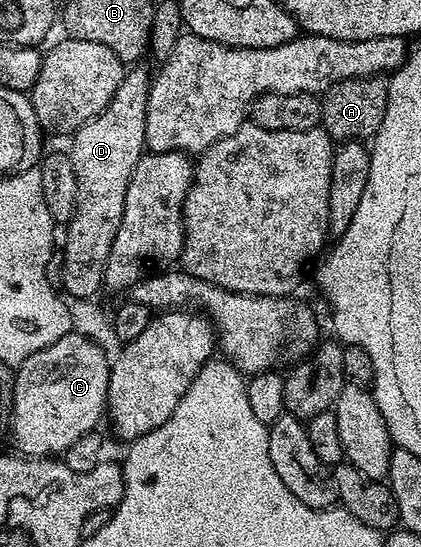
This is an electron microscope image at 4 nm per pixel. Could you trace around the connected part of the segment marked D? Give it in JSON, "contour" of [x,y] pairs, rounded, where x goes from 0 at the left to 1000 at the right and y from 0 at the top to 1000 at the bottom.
{"contour":[[[314,122],[295,137],[287,157],[278,157],[278,172],[268,172],[252,201],[230,208],[230,216],[202,223],[202,230],[185,234],[164,256],[173,318],[183,318],[183,377],[173,399],[154,413],[159,441],[150,446],[145,527],[150,519],[147,532],[183,545],[233,543],[233,534],[245,527],[249,479],[259,479],[259,457],[268,457],[268,435],[278,435],[278,413],[287,413],[287,391],[297,391],[297,347],[306,347],[306,325],[344,282],[344,208],[361,141],[330,122]]]}

